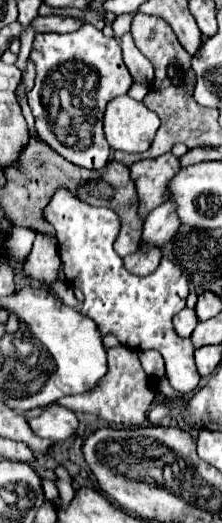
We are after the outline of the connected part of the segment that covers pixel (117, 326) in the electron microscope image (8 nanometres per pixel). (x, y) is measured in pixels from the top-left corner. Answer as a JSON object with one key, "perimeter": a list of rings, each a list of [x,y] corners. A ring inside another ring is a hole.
{"perimeter":[[[59,190],[51,198],[45,208],[45,218],[57,232],[65,282],[85,294],[81,314],[95,320],[101,334],[113,332],[127,348],[159,350],[165,358],[169,384],[183,394],[193,392],[201,382],[193,360],[195,348],[189,338],[179,338],[171,324],[171,318],[185,308],[185,298],[189,294],[187,280],[179,266],[163,258],[159,268],[145,278],[129,274],[123,268],[123,260],[113,250],[115,236],[119,234],[117,214],[109,208],[93,208],[65,190]]]}

